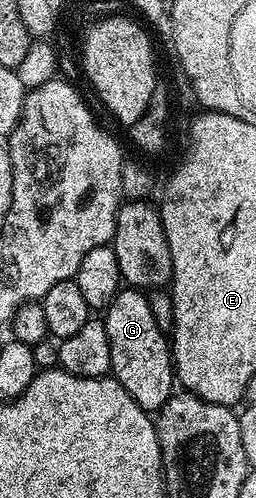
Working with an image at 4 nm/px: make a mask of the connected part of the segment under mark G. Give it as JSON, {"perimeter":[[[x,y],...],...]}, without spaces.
{"perimeter":[[[120,289],[105,309],[105,322],[109,333],[110,374],[122,385],[125,393],[141,405],[143,411],[158,412],[165,401],[171,399],[177,380],[168,336],[153,318],[147,295],[139,289]]]}

